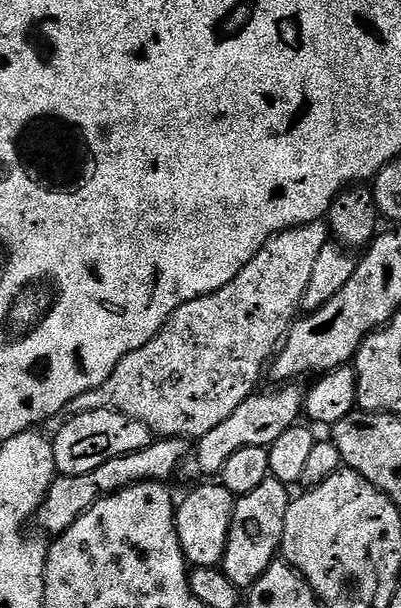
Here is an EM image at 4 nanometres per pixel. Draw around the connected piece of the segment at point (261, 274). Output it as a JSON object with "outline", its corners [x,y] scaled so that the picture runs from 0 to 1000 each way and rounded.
{"outline":[[[803,363],[731,373],[723,380],[701,380],[678,388],[648,416],[638,416],[638,423],[608,436],[596,452],[559,469],[559,475],[449,502],[449,508],[429,515],[387,558],[339,574],[339,581],[319,581],[304,589],[259,633],[175,661],[172,681],[297,676],[302,683],[329,686],[379,706],[394,706],[404,696],[401,714],[414,719],[491,717],[511,696],[531,699],[566,689],[616,653],[636,648],[641,637],[633,635],[651,627],[653,617],[658,623],[668,599],[723,546],[733,526],[746,523],[758,475],[768,475],[778,441],[788,438],[788,421],[798,418],[798,410],[808,410],[813,398],[818,373]]]}

